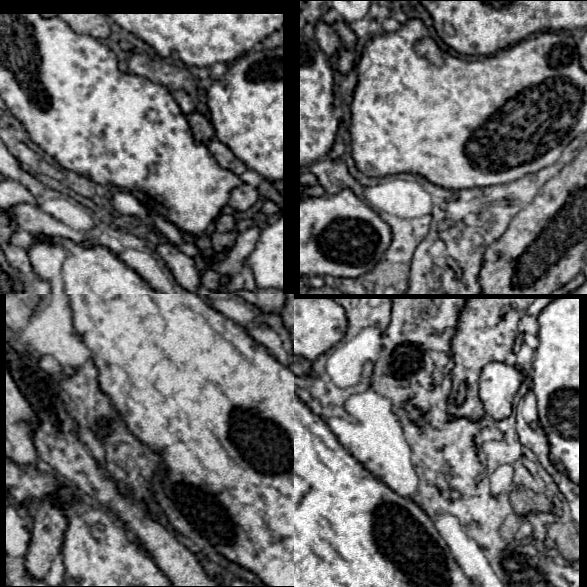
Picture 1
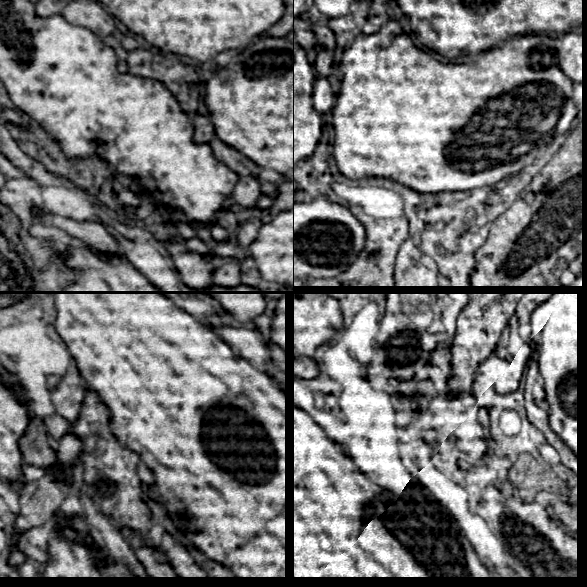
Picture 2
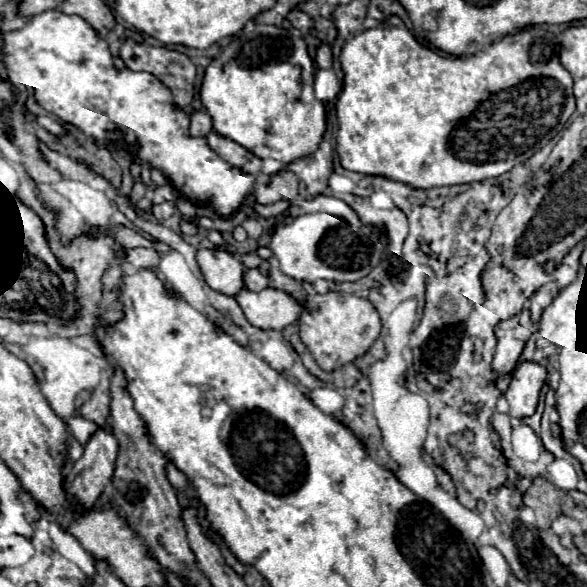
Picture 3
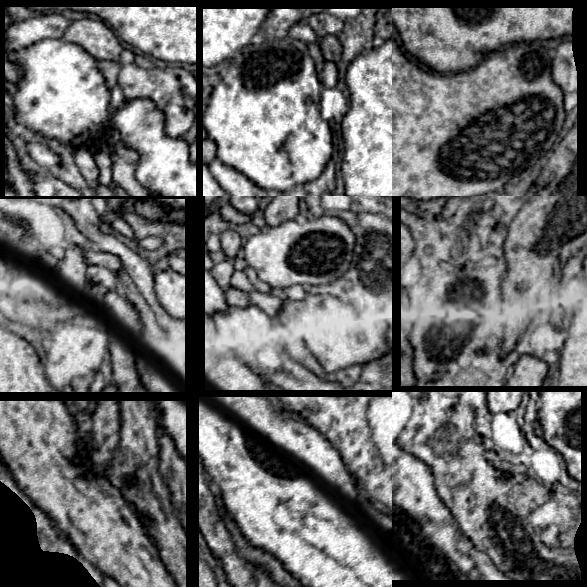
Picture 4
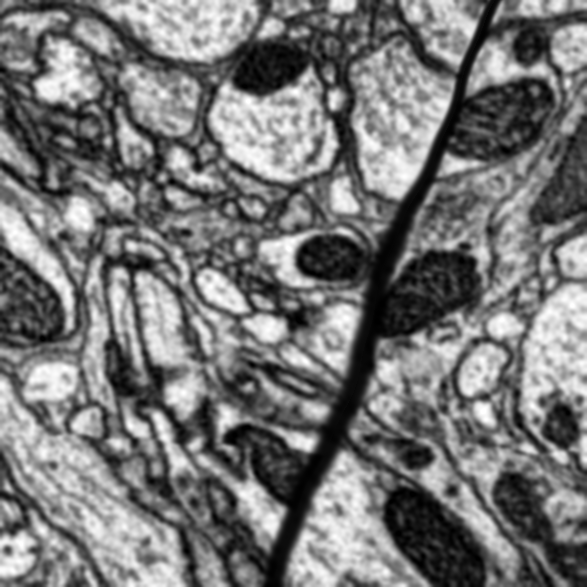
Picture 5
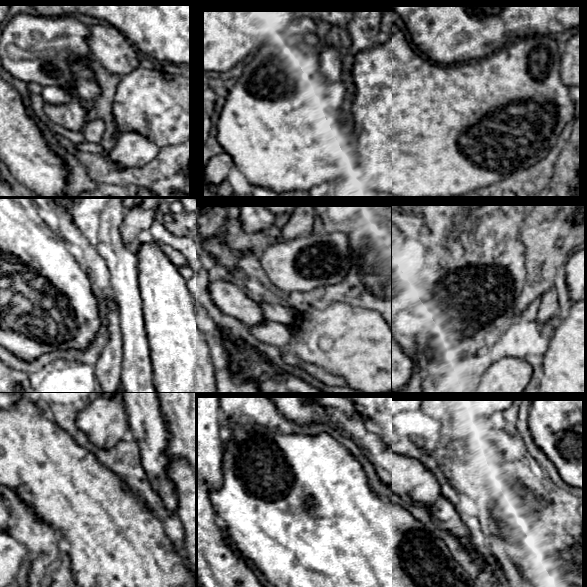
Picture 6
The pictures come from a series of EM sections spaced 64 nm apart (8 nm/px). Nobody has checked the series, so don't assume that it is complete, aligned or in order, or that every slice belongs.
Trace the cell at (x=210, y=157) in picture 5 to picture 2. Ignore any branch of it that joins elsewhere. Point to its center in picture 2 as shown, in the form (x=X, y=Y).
(x=205, y=131)

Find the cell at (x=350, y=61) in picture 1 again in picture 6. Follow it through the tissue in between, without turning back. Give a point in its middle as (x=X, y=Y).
(x=332, y=60)

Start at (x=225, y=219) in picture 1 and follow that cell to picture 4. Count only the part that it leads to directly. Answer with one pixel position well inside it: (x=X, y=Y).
(x=231, y=240)

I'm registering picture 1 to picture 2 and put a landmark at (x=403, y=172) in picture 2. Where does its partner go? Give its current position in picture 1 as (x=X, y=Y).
(x=423, y=171)

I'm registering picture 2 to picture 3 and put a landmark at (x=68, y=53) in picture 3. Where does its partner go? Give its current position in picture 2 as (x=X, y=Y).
(x=72, y=65)

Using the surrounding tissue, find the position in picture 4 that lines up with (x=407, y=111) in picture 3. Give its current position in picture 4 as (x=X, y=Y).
(x=396, y=130)

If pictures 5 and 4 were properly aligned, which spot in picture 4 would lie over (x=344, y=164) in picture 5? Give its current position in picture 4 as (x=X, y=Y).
(x=333, y=170)

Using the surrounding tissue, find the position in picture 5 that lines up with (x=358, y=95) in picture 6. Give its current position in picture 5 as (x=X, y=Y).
(x=352, y=102)

